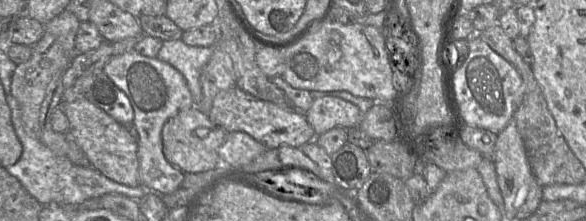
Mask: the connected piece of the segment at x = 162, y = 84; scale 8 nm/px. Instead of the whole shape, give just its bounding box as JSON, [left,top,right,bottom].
[104,50,194,194]

